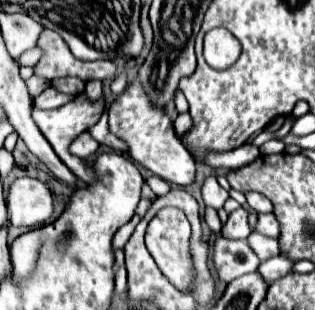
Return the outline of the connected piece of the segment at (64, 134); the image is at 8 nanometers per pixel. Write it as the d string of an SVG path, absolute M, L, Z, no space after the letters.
M78 94L72 102L68 102L66 106L60 106L60 108L56 108L56 110L40 110L40 108L36 108L36 106L32 106L32 118L36 123L36 126L40 128L40 132L46 136L46 140L52 144L52 148L54 148L54 152L58 154L58 158L82 180L82 182L92 182L92 180L98 180L98 174L96 174L96 170L90 166L90 164L86 164L82 158L76 158L74 154L70 154L70 144L76 140L76 136L78 134L82 134L84 130L88 130L92 124L96 124L98 122L98 118L102 116L102 112L104 112L104 102L100 100L100 102L90 102L90 100L86 100L86 96L84 94Z

